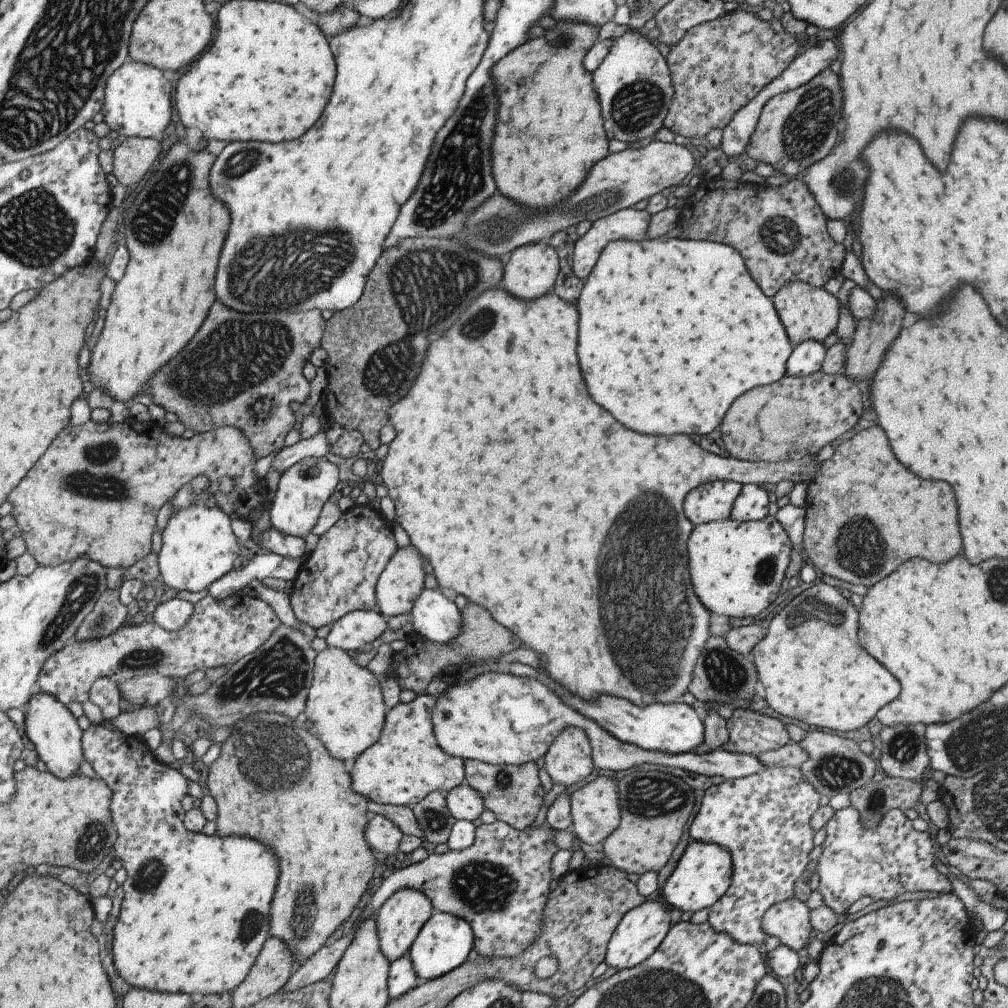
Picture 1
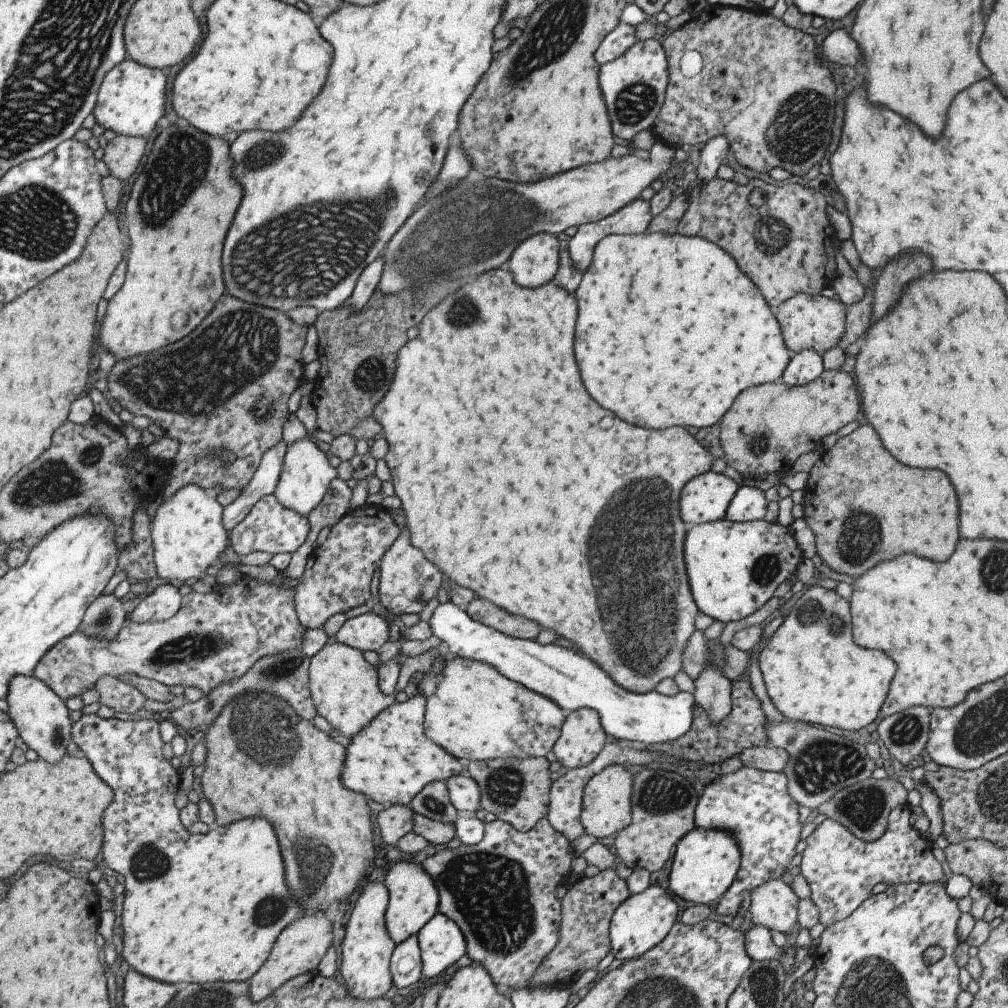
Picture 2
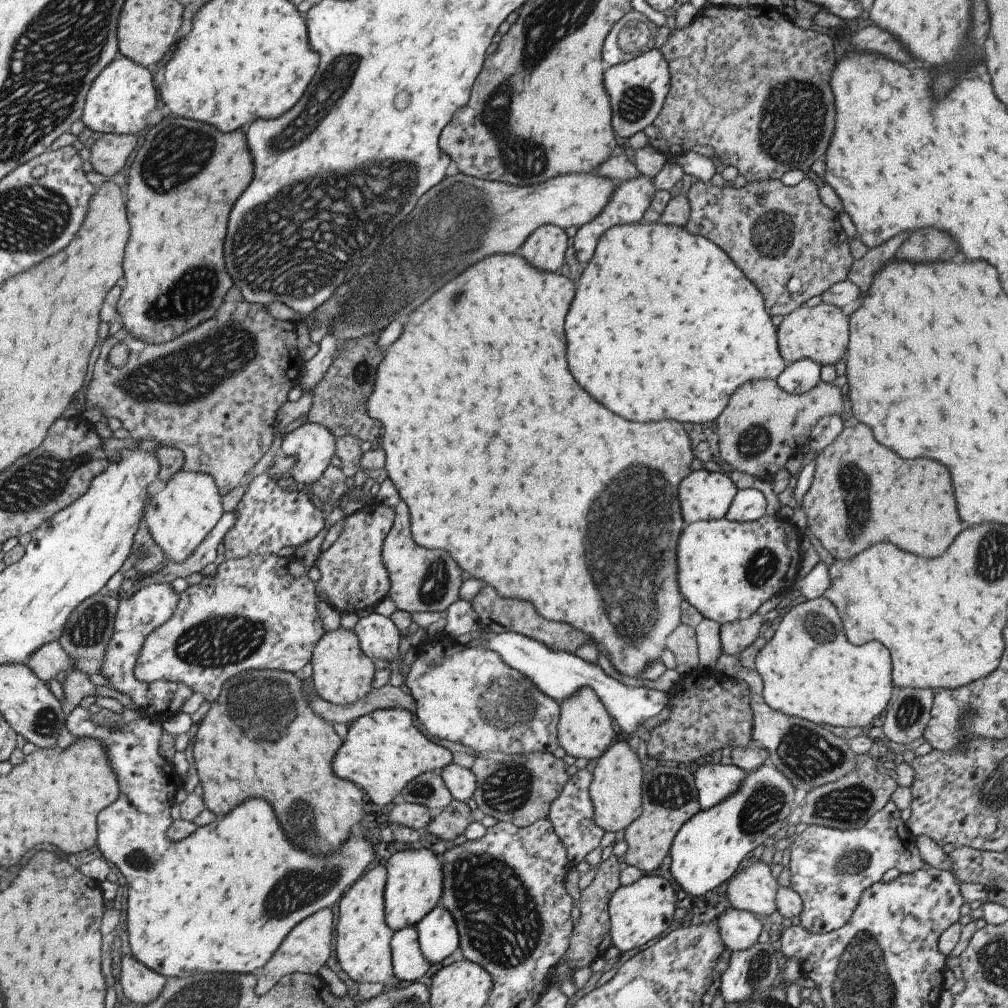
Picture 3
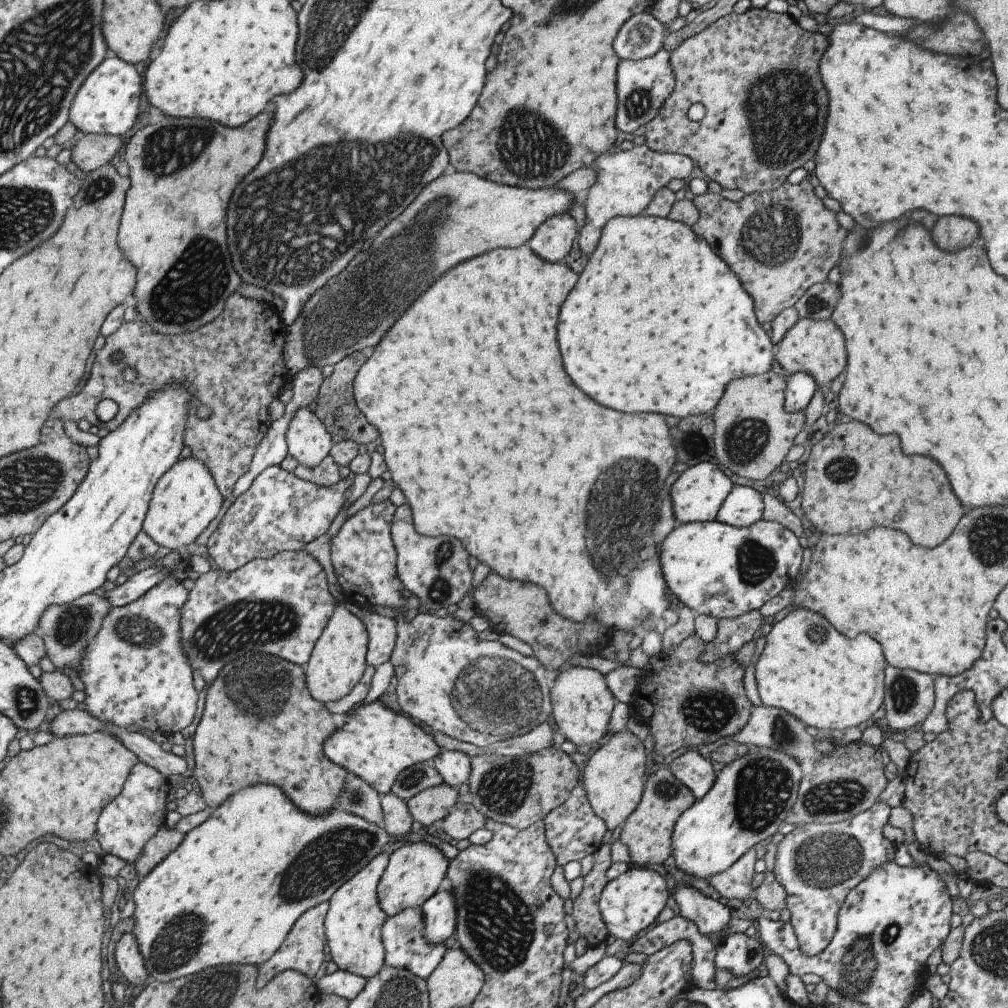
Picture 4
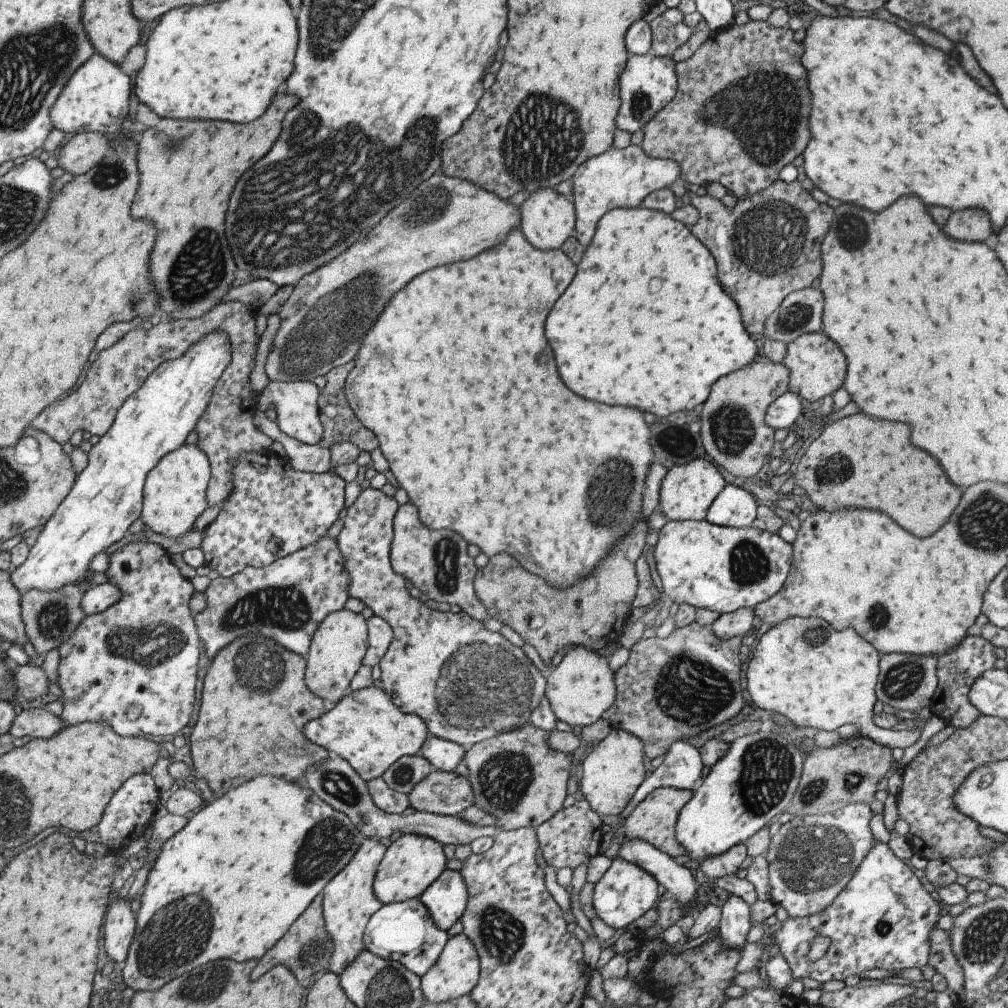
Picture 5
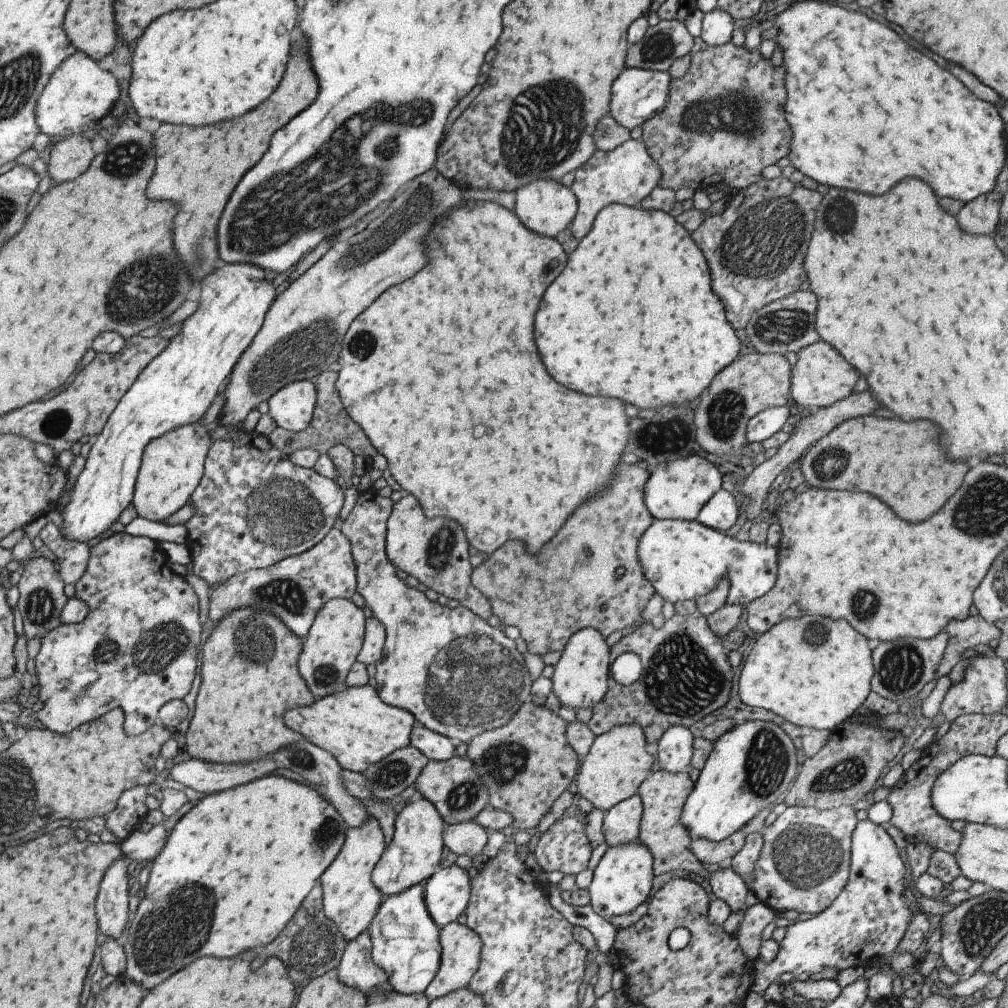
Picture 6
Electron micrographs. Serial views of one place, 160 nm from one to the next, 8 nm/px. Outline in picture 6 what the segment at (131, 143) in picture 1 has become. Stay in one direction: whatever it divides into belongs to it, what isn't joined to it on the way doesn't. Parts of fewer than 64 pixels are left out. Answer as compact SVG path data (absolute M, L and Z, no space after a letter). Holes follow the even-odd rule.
M73 135L61 139L49 152L47 175L51 182L67 182L79 178L91 166L95 150L91 144L91 135Z

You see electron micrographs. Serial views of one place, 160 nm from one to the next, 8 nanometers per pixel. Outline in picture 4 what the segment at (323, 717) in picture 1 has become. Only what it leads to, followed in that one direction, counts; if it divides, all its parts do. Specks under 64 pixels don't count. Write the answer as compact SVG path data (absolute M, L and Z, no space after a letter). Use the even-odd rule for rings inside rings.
M336 600L335 610L317 637L305 663L304 679L309 696L322 703L342 699L359 682L359 677L363 674L366 667L367 643L365 625L354 613L354 608Z

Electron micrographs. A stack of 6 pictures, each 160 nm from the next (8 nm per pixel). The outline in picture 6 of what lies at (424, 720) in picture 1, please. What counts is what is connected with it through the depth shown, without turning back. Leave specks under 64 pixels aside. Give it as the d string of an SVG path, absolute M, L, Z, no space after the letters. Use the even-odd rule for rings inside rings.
M369 685L343 687L333 694L319 697L311 704L285 712L285 724L301 738L329 753L342 770L363 772L391 751L409 745L414 716L406 710L385 704Z

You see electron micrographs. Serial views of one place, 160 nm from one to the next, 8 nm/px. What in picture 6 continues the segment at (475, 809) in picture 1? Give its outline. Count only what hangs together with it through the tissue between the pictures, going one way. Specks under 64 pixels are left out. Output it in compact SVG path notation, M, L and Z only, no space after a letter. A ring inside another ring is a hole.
M417 721L411 729L408 744L419 750L428 760L444 761L455 754L453 743L447 737L425 728Z

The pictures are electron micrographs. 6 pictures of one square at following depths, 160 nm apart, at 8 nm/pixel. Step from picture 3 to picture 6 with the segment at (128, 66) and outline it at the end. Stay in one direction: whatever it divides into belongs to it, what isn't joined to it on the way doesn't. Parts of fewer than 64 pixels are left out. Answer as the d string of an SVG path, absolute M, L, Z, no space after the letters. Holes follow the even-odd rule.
M83 51L65 59L51 75L45 92L38 100L39 128L49 136L66 139L73 135L90 134L94 127L106 127L109 113L121 96L116 76Z

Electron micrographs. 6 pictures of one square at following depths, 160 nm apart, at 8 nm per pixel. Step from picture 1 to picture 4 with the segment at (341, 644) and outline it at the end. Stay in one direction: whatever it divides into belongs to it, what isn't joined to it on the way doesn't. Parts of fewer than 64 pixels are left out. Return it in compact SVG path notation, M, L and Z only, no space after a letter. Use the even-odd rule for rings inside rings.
M365 607L354 608L354 613L363 621L368 634L366 666L375 668L387 662L391 651L395 648L394 620L378 614L369 614Z

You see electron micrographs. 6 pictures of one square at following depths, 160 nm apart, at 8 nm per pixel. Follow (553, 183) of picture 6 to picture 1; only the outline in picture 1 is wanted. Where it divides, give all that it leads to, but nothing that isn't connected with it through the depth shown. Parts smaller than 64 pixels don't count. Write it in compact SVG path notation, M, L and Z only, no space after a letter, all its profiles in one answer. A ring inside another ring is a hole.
M541 240L518 246L508 254L502 266L500 288L517 299L537 299L538 296L551 291L558 273L558 256L549 241Z

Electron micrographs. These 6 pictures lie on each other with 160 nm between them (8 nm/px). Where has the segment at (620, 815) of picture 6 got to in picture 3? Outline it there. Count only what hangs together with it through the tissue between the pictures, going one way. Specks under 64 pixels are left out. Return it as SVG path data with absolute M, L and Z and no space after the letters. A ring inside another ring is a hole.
M725 905L725 910L721 911L715 918L718 935L722 945L729 951L742 951L749 948L756 942L761 930L765 929L765 922L747 911L740 911L731 906Z

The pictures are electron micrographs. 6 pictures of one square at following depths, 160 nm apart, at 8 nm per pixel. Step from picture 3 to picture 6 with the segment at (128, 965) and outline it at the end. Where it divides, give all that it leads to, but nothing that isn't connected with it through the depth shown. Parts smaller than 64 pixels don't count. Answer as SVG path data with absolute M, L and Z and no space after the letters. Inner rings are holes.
M127 858L115 861L111 868L106 872L102 880L101 894L99 894L99 924L101 930L107 932L110 937L115 937L117 940L121 938L127 922L129 922L129 894L132 892L129 888L129 872L127 872Z

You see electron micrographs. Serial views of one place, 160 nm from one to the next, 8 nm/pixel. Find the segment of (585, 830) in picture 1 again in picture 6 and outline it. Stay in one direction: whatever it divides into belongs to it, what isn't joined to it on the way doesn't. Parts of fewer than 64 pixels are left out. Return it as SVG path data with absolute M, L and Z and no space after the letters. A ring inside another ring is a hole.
M621 723L607 732L594 735L591 746L580 758L572 790L594 808L606 811L619 801L634 795L638 786L651 774L653 758L645 750L646 740L639 725Z

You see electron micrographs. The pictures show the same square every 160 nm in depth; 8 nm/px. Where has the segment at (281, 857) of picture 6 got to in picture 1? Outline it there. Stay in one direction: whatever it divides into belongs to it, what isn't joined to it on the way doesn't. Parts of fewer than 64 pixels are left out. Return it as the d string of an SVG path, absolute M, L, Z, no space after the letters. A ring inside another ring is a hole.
M90 724L85 730L82 738L85 759L91 764L94 772L107 784L114 792L113 808L111 818L117 830L117 840L113 846L112 863L121 866L126 871L125 881L122 884L124 898L121 903L119 924L117 926L117 936L115 936L115 964L121 972L123 978L127 978L133 986L137 988L149 988L149 990L163 990L163 992L201 992L204 995L219 994L233 990L247 976L253 961L261 950L263 941L268 937L269 909L273 890L277 884L277 860L275 854L263 846L261 842L247 838L247 836L231 835L220 837L215 834L207 836L202 833L192 833L181 824L183 818L183 808L181 808L181 798L185 794L185 779L177 770L169 764L161 763L147 744L136 736L126 735L122 730L107 728L107 726Z

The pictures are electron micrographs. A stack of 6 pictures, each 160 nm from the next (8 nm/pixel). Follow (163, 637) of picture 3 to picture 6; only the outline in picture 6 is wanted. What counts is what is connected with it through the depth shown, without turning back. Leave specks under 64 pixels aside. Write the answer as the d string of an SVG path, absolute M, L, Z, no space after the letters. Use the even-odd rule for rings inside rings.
M333 526L317 544L298 555L285 557L264 569L237 573L224 580L208 600L208 626L214 627L236 608L251 607L275 615L288 631L302 640L323 604L334 598L350 599L355 591L356 568L349 541Z

